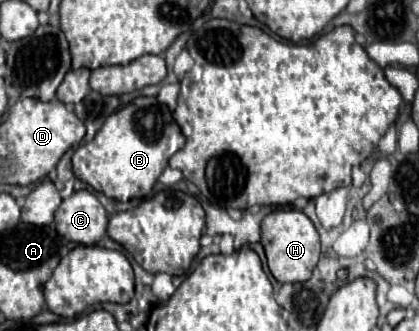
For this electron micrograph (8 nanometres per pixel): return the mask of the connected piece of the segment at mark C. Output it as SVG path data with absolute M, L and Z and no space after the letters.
M87 189L75 191L69 199L63 199L55 213L57 233L81 245L95 245L105 235L107 221L109 215L105 207Z

